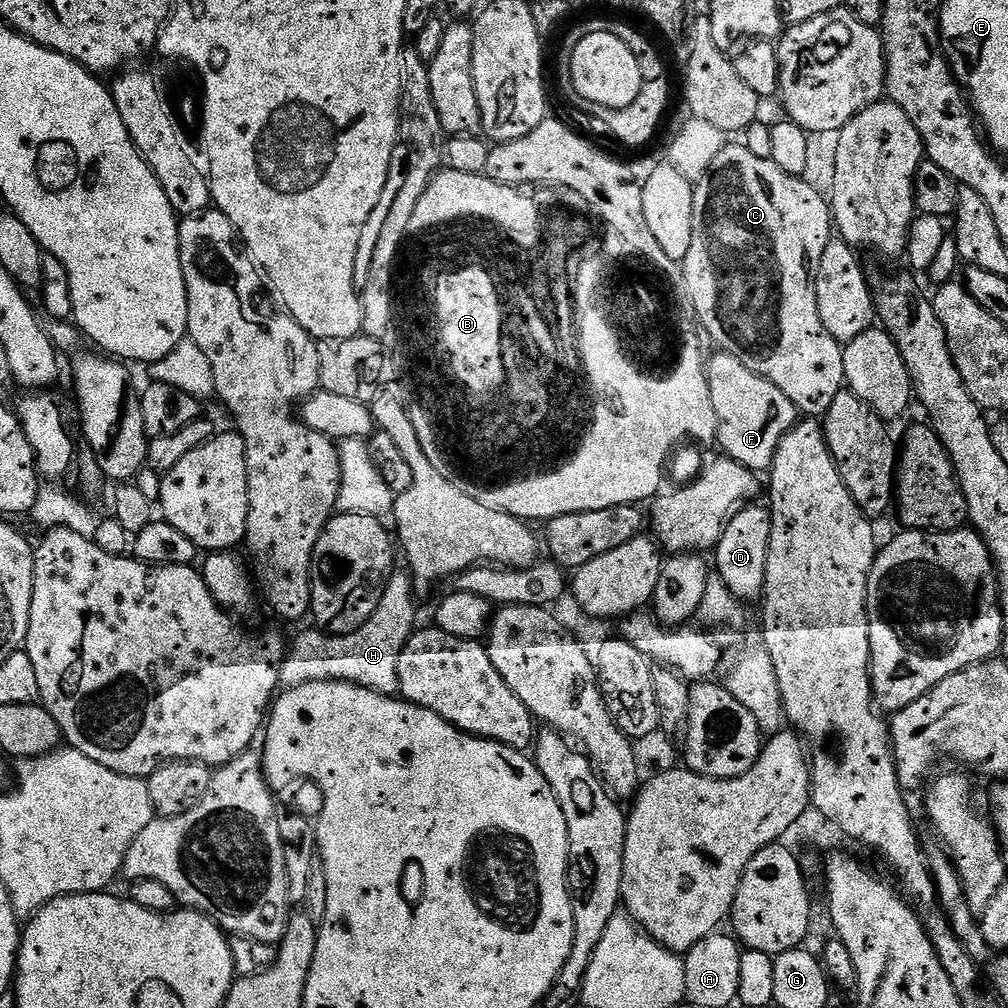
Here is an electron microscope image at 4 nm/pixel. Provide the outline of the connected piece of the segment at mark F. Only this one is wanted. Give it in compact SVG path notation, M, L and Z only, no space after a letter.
M717 351L713 360L706 364L708 374L708 389L710 390L710 402L714 402L714 414L716 415L716 440L727 459L746 466L757 474L767 473L774 462L774 454L782 442L782 438L798 422L796 416L796 404L775 384L767 380L757 369L750 366L742 366L738 358L734 358L729 352Z

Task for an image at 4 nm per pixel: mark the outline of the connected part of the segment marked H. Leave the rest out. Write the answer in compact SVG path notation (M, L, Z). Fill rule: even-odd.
M393 571L392 576L386 582L384 593L374 610L374 614L370 614L370 618L362 626L358 626L358 630L341 636L329 636L328 633L319 630L302 633L293 644L291 641L290 647L285 653L284 661L280 666L281 683L285 687L293 688L299 684L318 682L319 680L345 680L351 684L381 692L383 696L396 696L400 691L398 658L417 627L416 596L412 593L412 588L414 589L414 581L407 571Z

